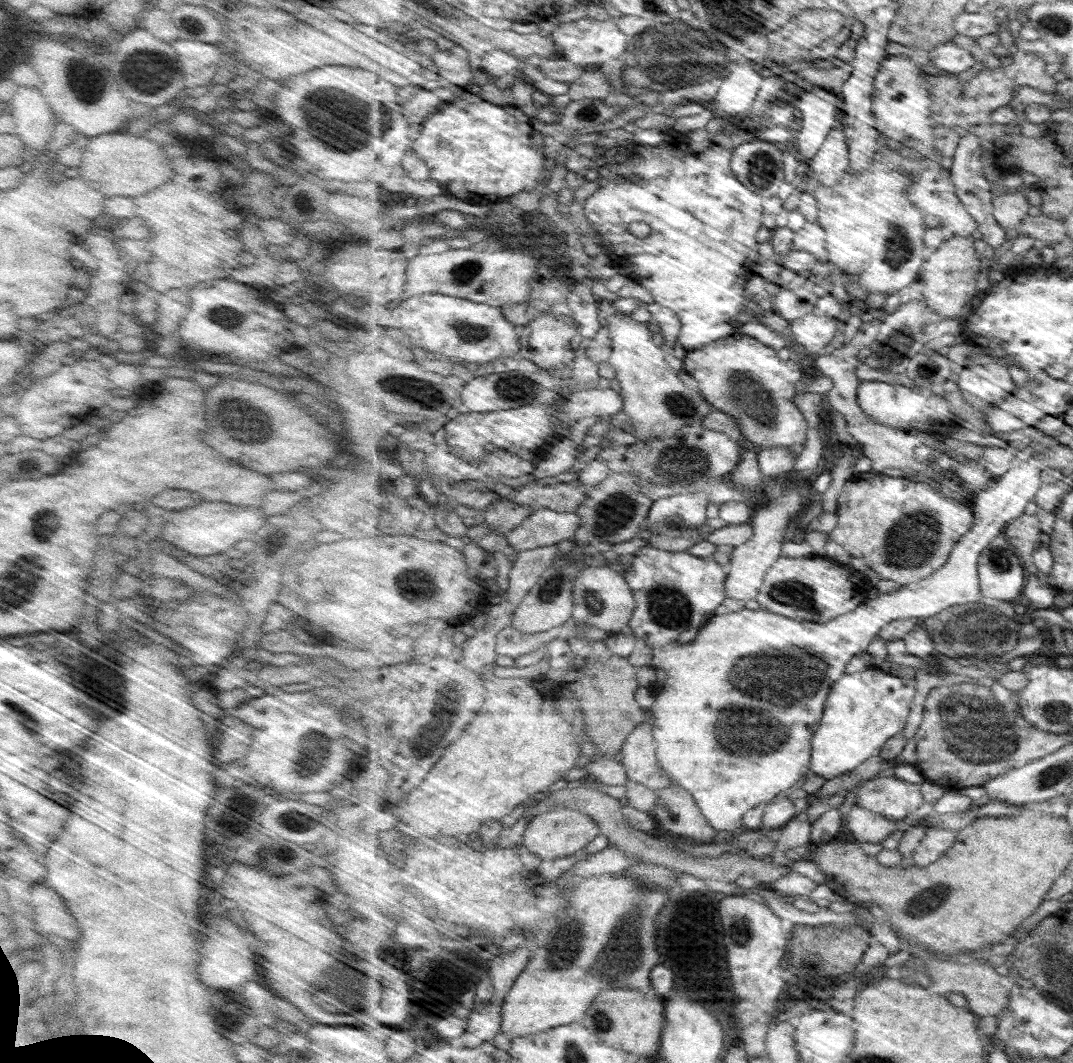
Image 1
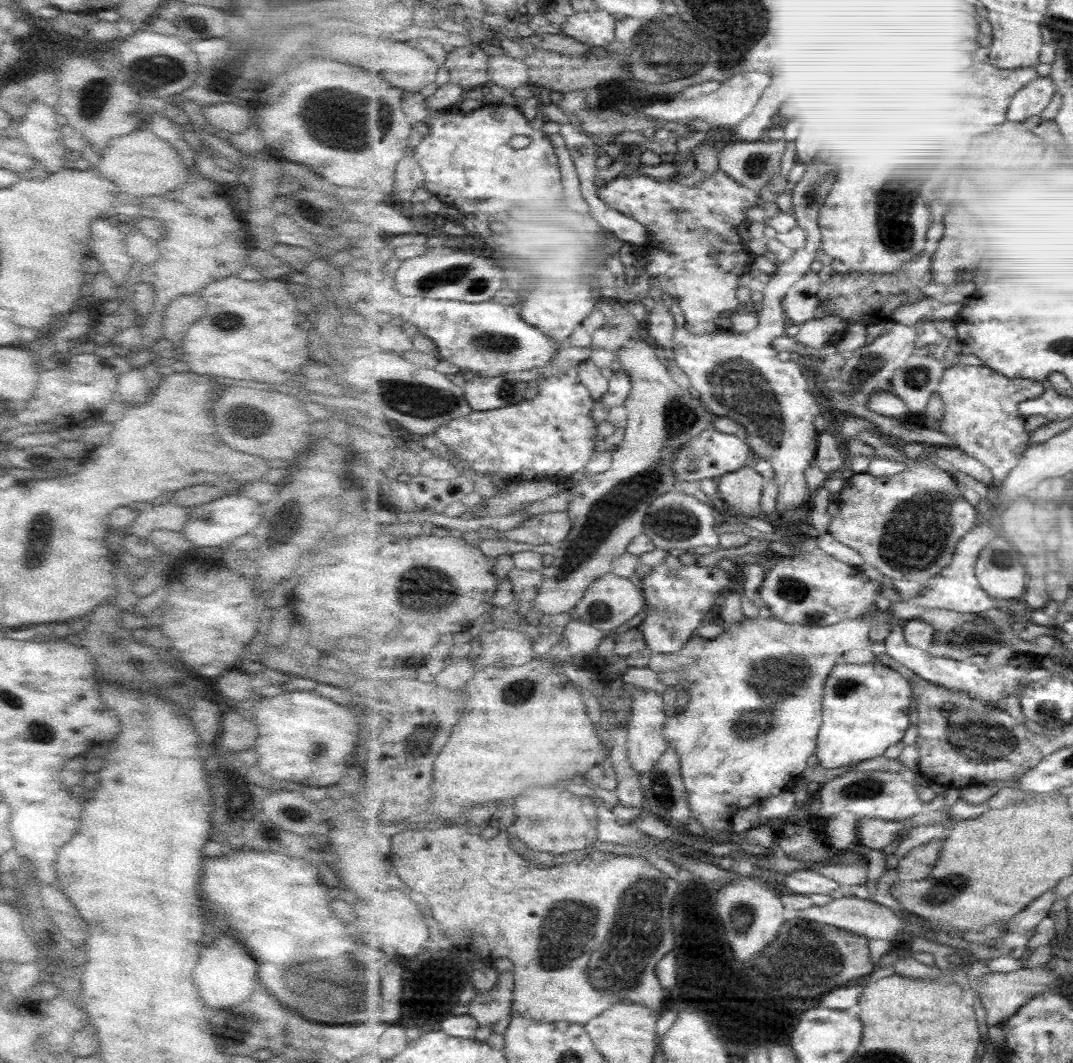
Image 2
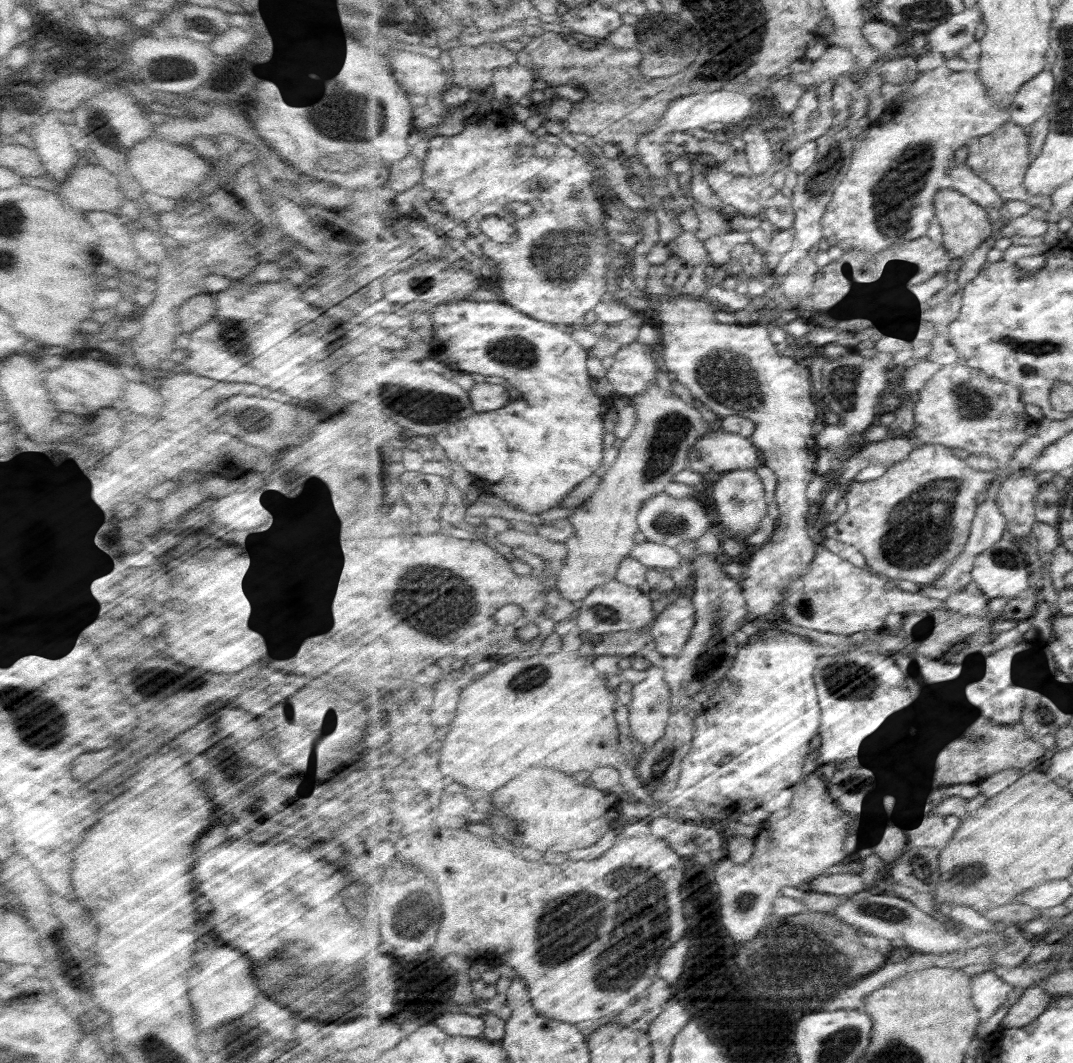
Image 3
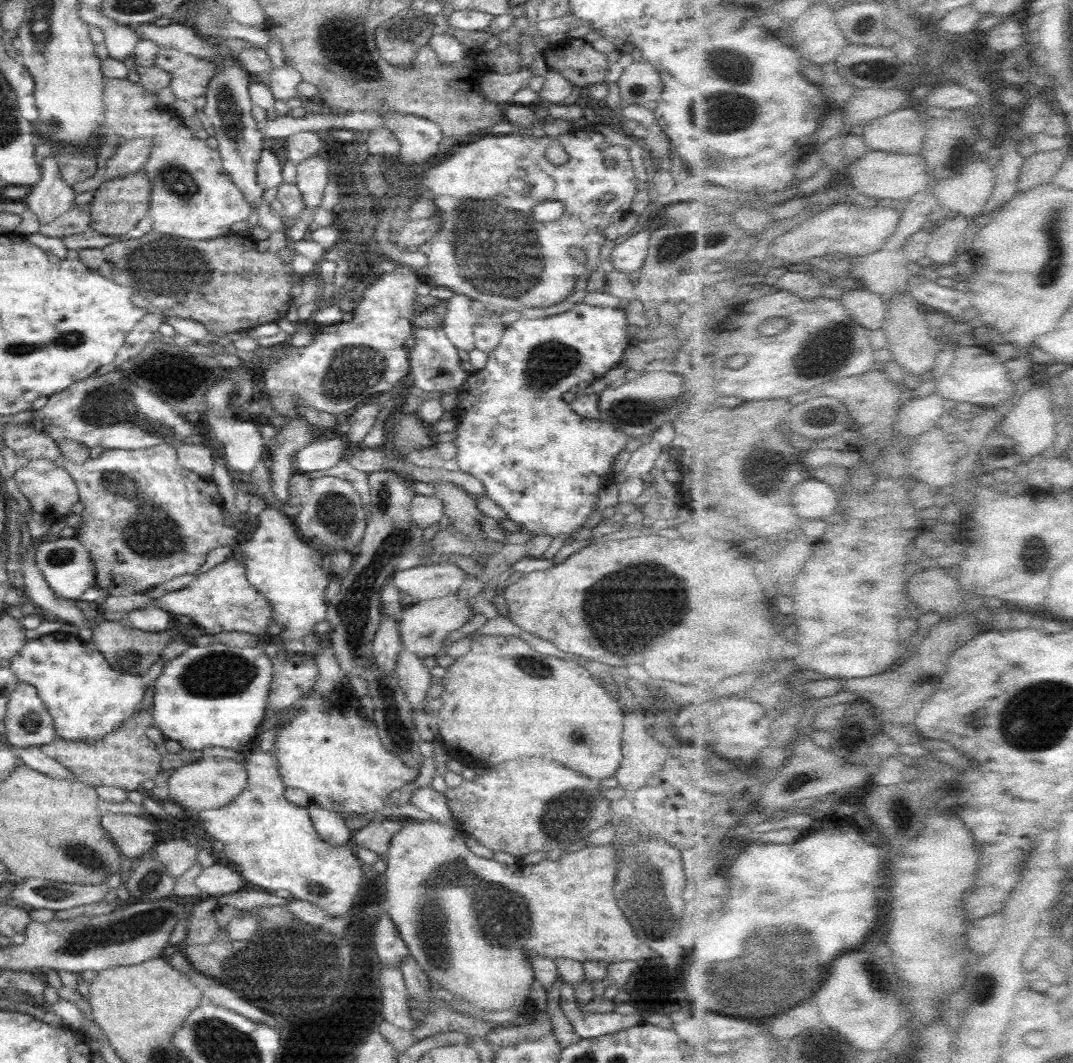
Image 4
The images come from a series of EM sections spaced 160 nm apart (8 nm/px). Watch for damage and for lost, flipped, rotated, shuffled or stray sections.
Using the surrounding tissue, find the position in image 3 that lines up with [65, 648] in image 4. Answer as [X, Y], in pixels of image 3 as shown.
[1007, 648]

